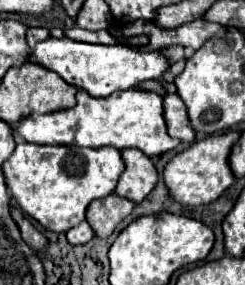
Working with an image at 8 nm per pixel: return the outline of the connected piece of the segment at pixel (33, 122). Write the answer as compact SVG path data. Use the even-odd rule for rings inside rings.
M136 88L110 94L108 98L92 98L84 90L78 90L78 104L74 108L42 116L32 114L22 120L18 132L26 138L26 142L34 144L72 144L86 148L114 146L118 150L138 148L150 158L170 152L180 144L166 132L162 96Z

